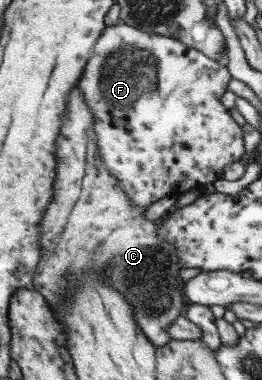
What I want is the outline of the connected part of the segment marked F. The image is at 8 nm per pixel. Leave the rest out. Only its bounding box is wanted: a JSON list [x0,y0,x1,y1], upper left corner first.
[79,21,245,209]

